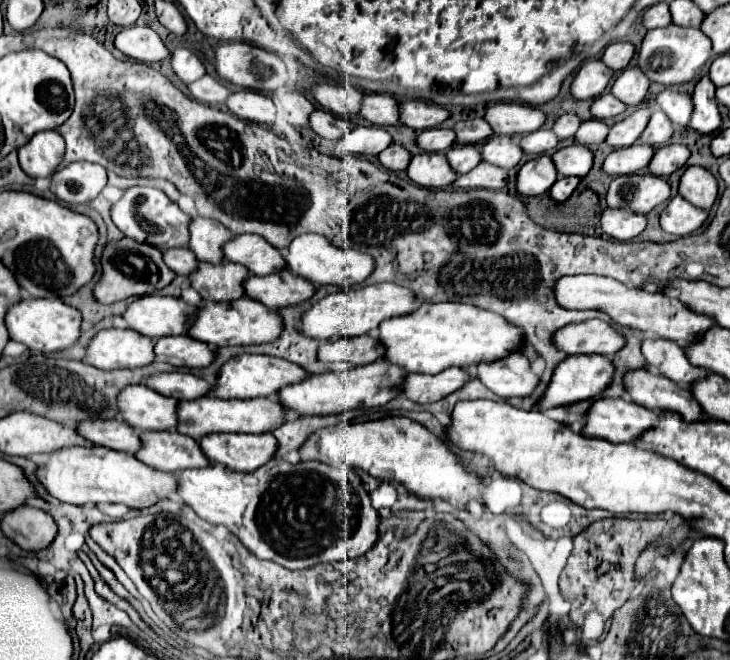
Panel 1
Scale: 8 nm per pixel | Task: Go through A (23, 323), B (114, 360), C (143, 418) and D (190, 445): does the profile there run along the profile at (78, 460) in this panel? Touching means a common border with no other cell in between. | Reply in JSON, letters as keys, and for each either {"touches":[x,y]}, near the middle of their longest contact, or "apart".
{"A":"apart","B":"apart","C":"apart","D":{"touches":[154,467]}}

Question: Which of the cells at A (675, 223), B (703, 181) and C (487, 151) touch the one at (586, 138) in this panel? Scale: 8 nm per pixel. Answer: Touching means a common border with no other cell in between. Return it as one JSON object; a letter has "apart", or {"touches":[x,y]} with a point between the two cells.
{"A":"apart","B":"apart","C":"apart"}

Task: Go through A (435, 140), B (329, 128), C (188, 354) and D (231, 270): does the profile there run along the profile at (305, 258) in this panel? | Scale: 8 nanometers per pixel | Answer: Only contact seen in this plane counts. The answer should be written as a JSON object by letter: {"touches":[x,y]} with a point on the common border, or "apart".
{"A":"apart","B":"apart","C":"apart","D":"apart"}

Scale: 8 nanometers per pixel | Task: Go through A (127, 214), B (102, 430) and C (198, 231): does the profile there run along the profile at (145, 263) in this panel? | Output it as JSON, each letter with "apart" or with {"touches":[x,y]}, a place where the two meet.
{"A":{"touches":[144,243]},"B":"apart","C":"apart"}

